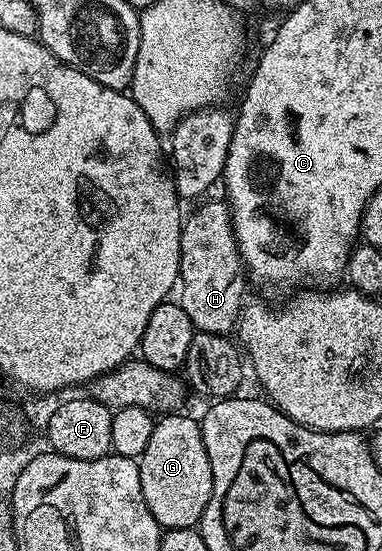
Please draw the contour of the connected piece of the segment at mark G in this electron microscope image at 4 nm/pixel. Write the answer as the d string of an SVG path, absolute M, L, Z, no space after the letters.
M170 412L158 417L153 423L151 440L147 440L147 448L137 462L139 468L139 484L143 488L143 500L155 516L155 520L165 530L193 528L198 525L207 508L207 500L211 500L211 460L207 460L207 448L203 444L201 423L195 417L188 418L185 412Z

